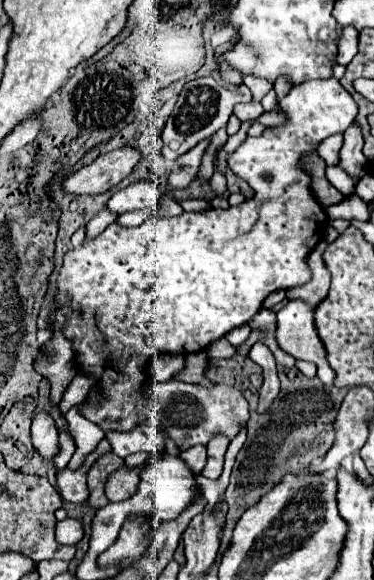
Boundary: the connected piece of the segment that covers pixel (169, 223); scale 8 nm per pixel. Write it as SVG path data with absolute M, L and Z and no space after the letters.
M330 77L330 79L312 79L312 81L306 81L306 83L300 83L296 87L290 89L290 93L278 103L280 109L288 115L288 123L282 125L282 127L274 127L274 129L266 129L260 137L248 137L238 149L236 153L230 157L228 165L232 167L232 171L236 171L236 175L240 175L242 179L248 181L248 185L256 191L254 193L254 199L246 201L244 205L240 207L232 207L228 209L228 217L218 217L218 211L214 215L214 209L208 209L208 211L200 211L200 213L182 213L180 217L152 217L152 219L146 219L142 225L138 227L120 227L116 223L108 225L96 239L92 241L84 241L84 245L80 249L72 249L64 255L64 265L60 269L60 275L58 275L58 295L56 299L60 301L60 305L70 305L70 321L66 323L64 327L64 335L68 339L74 339L74 351L78 353L78 359L76 359L76 365L90 373L100 389L102 389L102 405L96 407L96 409L90 409L86 407L82 411L82 415L94 423L98 423L102 429L118 429L118 431L128 431L132 427L136 427L140 421L144 421L146 417L146 407L144 407L144 397L146 397L146 383L150 381L148 377L148 365L162 353L194 353L194 351L200 351L200 349L206 349L212 341L224 337L228 331L248 323L262 307L264 299L276 291L276 289L290 289L290 287L298 287L302 283L306 283L310 279L310 269L306 265L306 257L308 253L322 241L322 231L324 231L324 209L320 207L320 203L314 199L312 191L310 191L310 177L300 169L300 157L304 153L312 153L318 143L334 133L344 133L352 123L354 123L354 117L358 113L358 105L356 101L352 99L352 95L340 85L338 79Z

